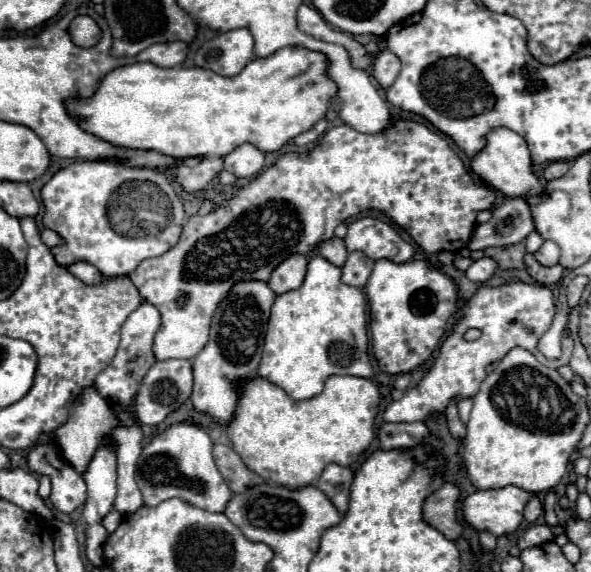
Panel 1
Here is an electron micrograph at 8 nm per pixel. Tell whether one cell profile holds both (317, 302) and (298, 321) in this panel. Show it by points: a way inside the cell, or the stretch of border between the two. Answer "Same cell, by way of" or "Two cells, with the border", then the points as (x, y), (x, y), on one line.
Same cell, by way of (321, 316)

